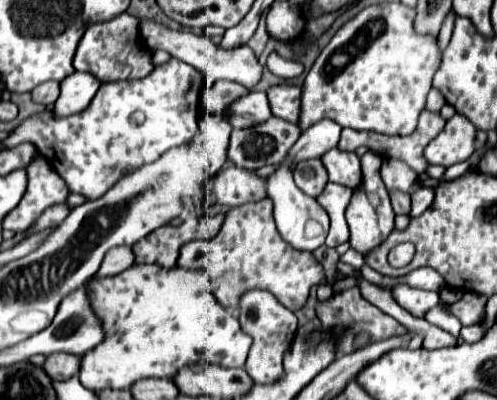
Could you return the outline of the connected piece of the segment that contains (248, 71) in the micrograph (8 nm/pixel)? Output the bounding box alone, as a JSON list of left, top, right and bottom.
[139,18,261,88]

